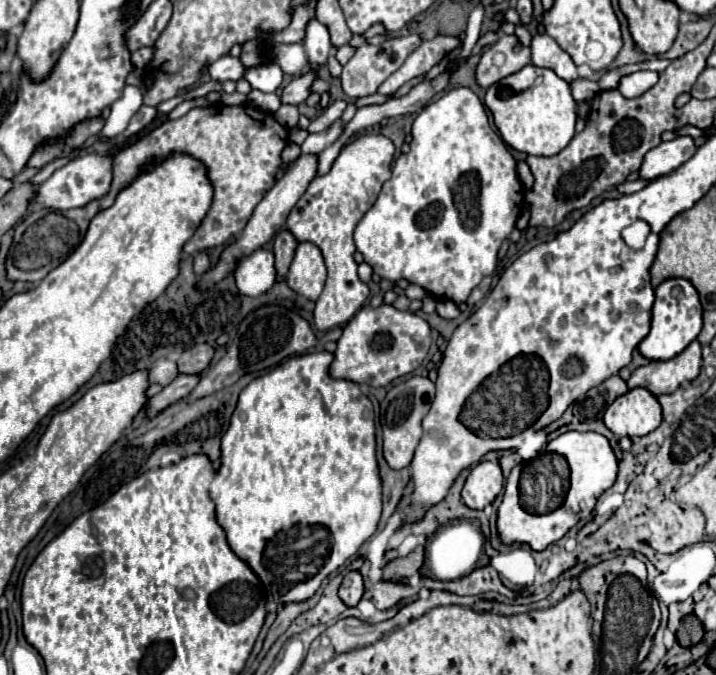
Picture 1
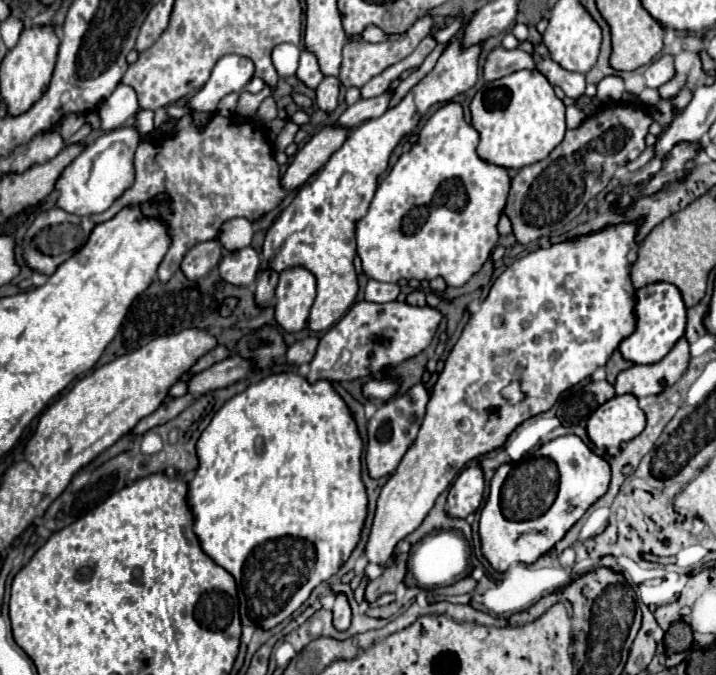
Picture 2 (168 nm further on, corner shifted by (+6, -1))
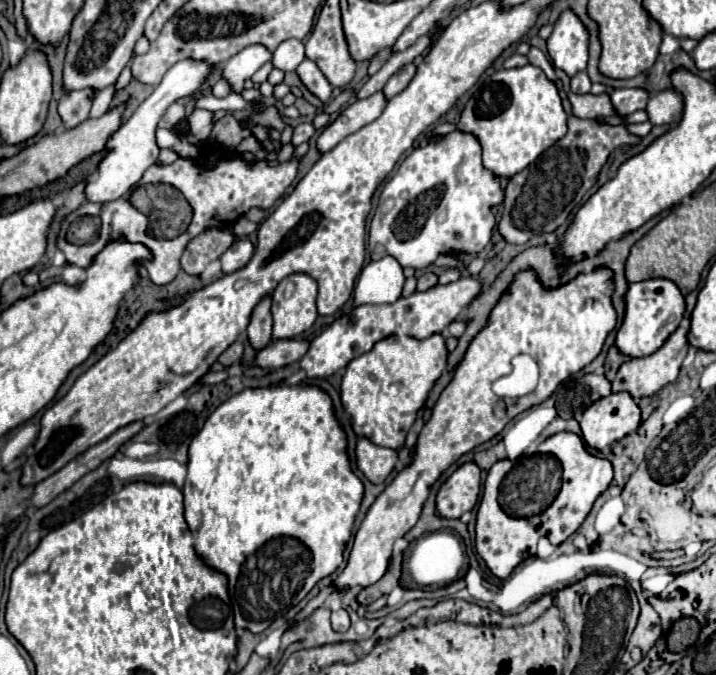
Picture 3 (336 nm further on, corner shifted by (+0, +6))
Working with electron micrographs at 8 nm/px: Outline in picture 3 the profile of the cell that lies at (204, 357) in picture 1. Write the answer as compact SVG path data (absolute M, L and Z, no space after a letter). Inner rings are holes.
M238 340L236 344L232 344L232 348L228 348L228 350L220 356L220 362L228 368L228 366L236 364L236 362L242 358L242 354L244 354L244 342Z

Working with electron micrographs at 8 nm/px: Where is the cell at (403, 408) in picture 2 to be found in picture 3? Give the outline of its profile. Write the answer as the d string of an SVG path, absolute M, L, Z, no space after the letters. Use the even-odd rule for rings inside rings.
M358 440L354 454L356 454L358 470L372 484L384 482L398 460L396 452L392 452L390 448L376 448L374 444L368 444L368 440Z

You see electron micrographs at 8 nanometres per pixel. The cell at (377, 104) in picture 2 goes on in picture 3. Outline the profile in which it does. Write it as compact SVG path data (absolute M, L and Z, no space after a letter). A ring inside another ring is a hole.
M406 64L404 68L400 68L400 70L388 80L388 84L384 86L384 94L386 94L388 98L394 98L396 94L400 94L400 92L408 86L408 82L412 80L414 74L416 74L416 66L414 66L414 64Z

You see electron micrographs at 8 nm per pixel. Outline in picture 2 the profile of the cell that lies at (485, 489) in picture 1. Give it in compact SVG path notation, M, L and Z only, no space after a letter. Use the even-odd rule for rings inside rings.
M480 465L466 467L450 487L448 493L448 515L468 517L474 513L484 499L484 471Z

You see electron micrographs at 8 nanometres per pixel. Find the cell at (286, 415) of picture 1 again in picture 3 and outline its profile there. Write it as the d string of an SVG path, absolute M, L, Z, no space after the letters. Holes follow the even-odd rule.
M248 388L228 398L194 436L186 468L184 518L194 538L196 556L228 578L236 630L264 632L270 622L296 606L318 580L330 576L342 564L364 486L350 470L346 434L334 416L330 396L320 388Z

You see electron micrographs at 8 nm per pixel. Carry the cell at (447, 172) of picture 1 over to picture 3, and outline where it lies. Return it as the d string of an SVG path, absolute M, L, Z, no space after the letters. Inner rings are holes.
M454 130L442 140L434 140L426 148L416 148L412 154L408 154L382 190L380 204L372 216L368 232L368 252L372 260L392 256L400 262L402 268L412 266L422 270L430 266L440 254L480 252L490 242L490 234L496 226L496 218L490 208L504 200L500 180L482 166L480 152L480 142L474 136Z

